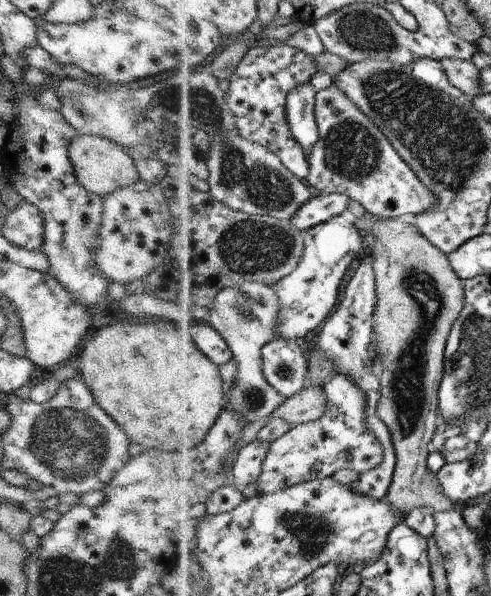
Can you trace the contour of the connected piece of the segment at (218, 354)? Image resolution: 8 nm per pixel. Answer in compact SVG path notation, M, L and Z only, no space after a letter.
M194 321L190 325L192 336L200 350L221 367L234 360L235 354L228 341L209 321Z

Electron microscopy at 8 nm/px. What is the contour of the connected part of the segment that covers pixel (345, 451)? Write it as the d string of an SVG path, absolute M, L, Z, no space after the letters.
M348 372L337 374L325 385L328 395L328 410L320 420L302 423L293 427L282 438L271 443L268 458L263 464L263 473L258 480L258 488L261 494L274 494L284 488L292 488L304 482L325 480L335 476L340 469L353 468L356 472L368 472L372 468L378 468L384 464L386 450L384 444L378 440L378 434L368 428L368 394L360 384L356 384L356 378Z

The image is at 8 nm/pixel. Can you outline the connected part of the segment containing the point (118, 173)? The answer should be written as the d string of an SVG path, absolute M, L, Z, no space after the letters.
M78 134L68 146L68 154L77 176L77 183L95 195L108 196L140 179L134 160L122 146L104 136Z

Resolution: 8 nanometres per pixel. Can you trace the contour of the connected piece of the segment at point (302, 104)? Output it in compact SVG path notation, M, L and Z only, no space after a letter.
M302 84L288 96L288 116L296 140L303 144L308 155L320 142L320 127L316 116L319 92L310 84Z

